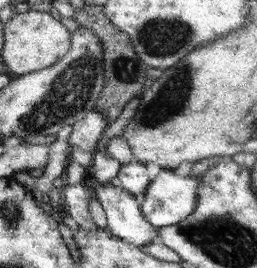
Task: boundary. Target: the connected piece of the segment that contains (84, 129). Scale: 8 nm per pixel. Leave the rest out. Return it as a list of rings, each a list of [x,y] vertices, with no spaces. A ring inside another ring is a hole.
[[[94,109],[72,127],[73,130],[68,137],[69,147],[95,152],[101,146],[99,141],[103,131],[108,127],[108,121],[100,111]]]

